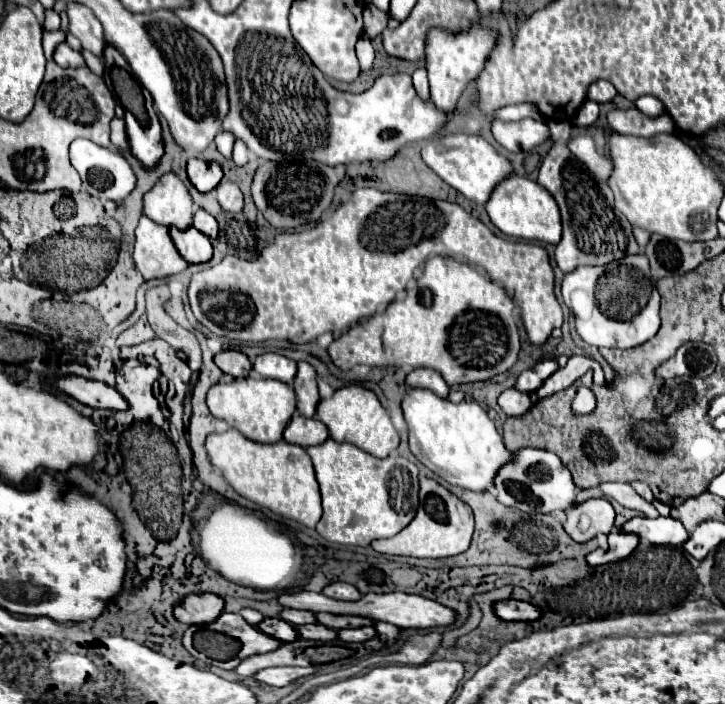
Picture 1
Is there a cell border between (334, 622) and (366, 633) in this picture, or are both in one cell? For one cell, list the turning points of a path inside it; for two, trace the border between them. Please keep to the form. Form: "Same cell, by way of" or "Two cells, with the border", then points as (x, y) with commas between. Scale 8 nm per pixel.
Two cells, with the border (337, 631), (342, 629), (362, 628), (363, 626), (370, 625), (374, 626)

